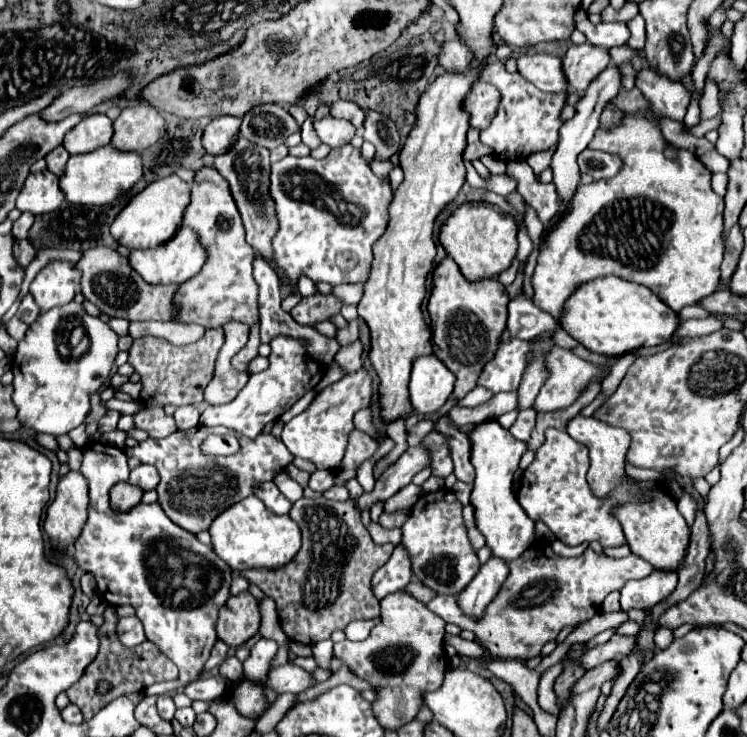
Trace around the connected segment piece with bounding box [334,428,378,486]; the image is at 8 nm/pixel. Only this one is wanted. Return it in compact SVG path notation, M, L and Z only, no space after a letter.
M354 429L352 436L350 436L350 442L348 442L348 448L346 448L346 454L344 454L344 460L334 476L334 482L336 486L344 486L348 480L356 478L356 470L358 466L372 458L374 452L378 450L378 442L374 438L358 429Z

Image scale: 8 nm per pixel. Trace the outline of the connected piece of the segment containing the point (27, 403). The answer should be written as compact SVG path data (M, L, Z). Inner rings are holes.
M70 302L66 308L52 308L40 314L18 342L12 360L12 402L18 408L20 424L44 434L66 434L80 426L90 410L90 394L98 392L108 382L116 354L118 334L106 322L86 314L82 304ZM78 326L82 326L90 338L90 348L80 360L70 362L66 350L72 350L72 332Z

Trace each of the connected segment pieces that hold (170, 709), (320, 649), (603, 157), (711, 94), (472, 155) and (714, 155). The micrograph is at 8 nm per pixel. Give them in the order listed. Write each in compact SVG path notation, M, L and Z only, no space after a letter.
M164 694L158 698L158 714L164 718L164 720L172 720L174 718L174 712L176 712L176 706L172 702L172 696L170 694Z
M324 640L324 642L318 642L312 646L314 650L314 660L320 668L326 668L330 666L330 660L332 660L332 640Z
M586 148L578 156L578 164L580 164L580 172L582 174L588 174L594 180L600 180L600 178L612 178L618 172L618 168L620 168L622 162L618 160L618 156L606 154L602 150L590 150L590 148Z
M705 80L704 94L699 103L701 120L710 119L720 112L718 91L719 89L713 80Z
M470 128L468 130L468 140L466 140L466 150L464 150L464 160L476 160L476 158L482 158L482 156L486 156L488 154L488 148L480 142L480 138L478 138L480 134L478 134L478 130L474 130L474 128Z
M715 150L705 153L700 160L712 173L726 173L730 167L730 161Z

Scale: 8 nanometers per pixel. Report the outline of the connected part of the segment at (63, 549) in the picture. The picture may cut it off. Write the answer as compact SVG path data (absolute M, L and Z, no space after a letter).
M70 472L58 484L56 498L50 504L44 520L44 530L50 536L52 548L60 554L68 552L68 546L76 542L88 520L88 496L86 480L80 472Z

